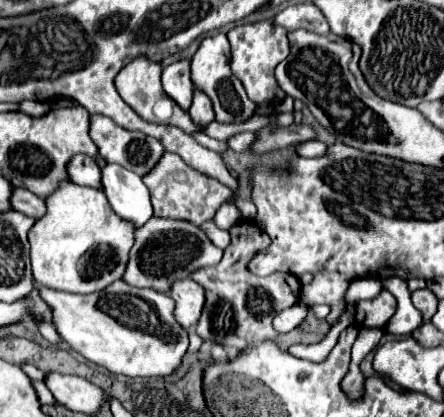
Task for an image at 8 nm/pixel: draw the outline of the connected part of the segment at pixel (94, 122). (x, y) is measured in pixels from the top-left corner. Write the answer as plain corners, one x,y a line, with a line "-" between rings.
90,116
90,136
92,136
94,144
98,146
100,156
106,162
116,162
116,164
136,172
138,176
146,176
164,156
164,146
160,144
160,140
156,140
148,134
142,134
142,132
130,132
130,130
114,124
106,116

